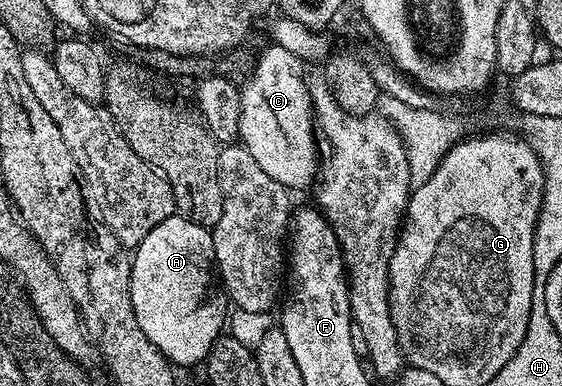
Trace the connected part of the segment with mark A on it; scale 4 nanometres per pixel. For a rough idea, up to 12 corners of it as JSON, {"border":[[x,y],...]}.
{"border":[[164,218],[133,249],[132,310],[171,365],[227,327],[214,233]]}

